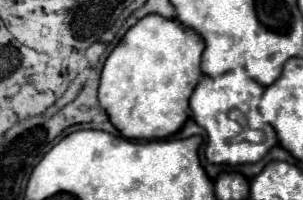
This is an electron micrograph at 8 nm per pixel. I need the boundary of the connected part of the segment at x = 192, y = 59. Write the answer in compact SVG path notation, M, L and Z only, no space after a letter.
M144 16L138 20L118 42L118 46L110 52L104 62L100 74L98 100L106 110L114 128L130 140L160 140L176 134L182 124L190 118L188 100L202 76L200 72L200 56L204 52L204 40L192 28L184 28L178 20L156 16Z

